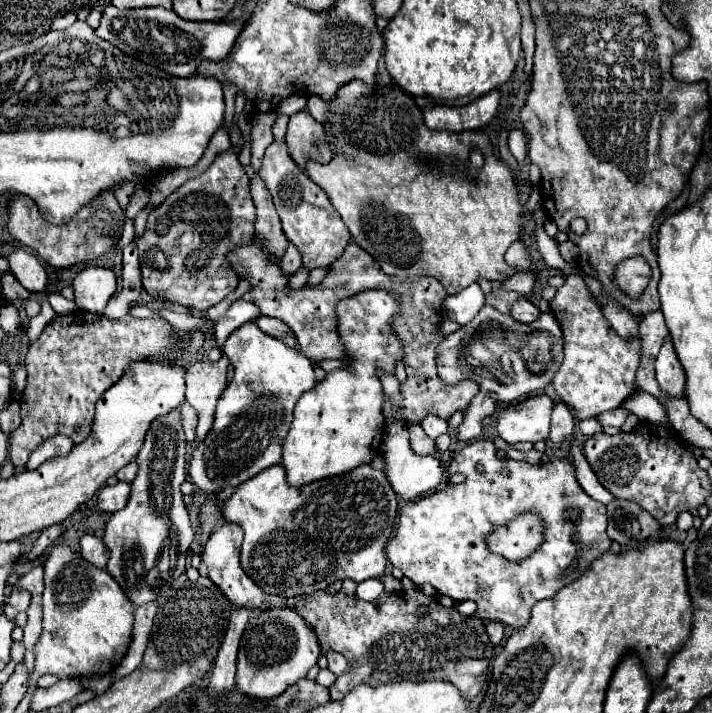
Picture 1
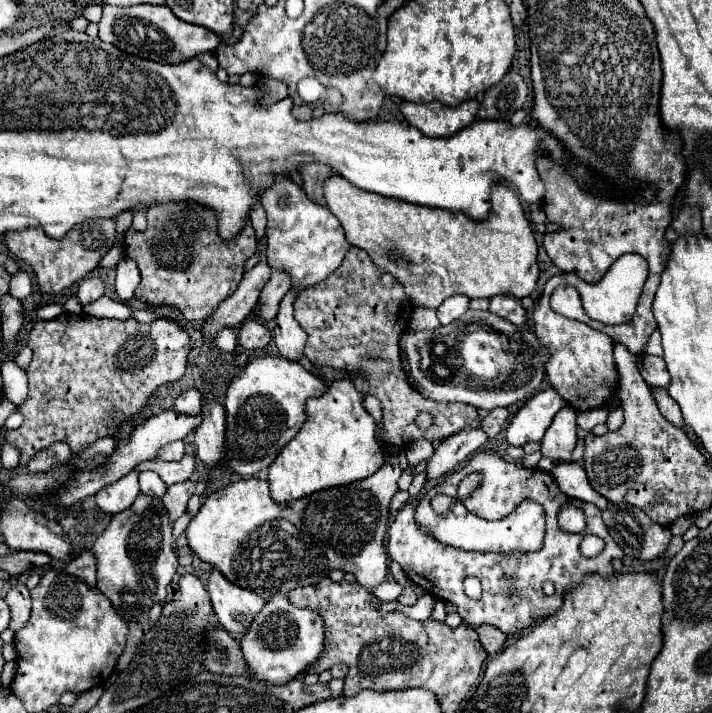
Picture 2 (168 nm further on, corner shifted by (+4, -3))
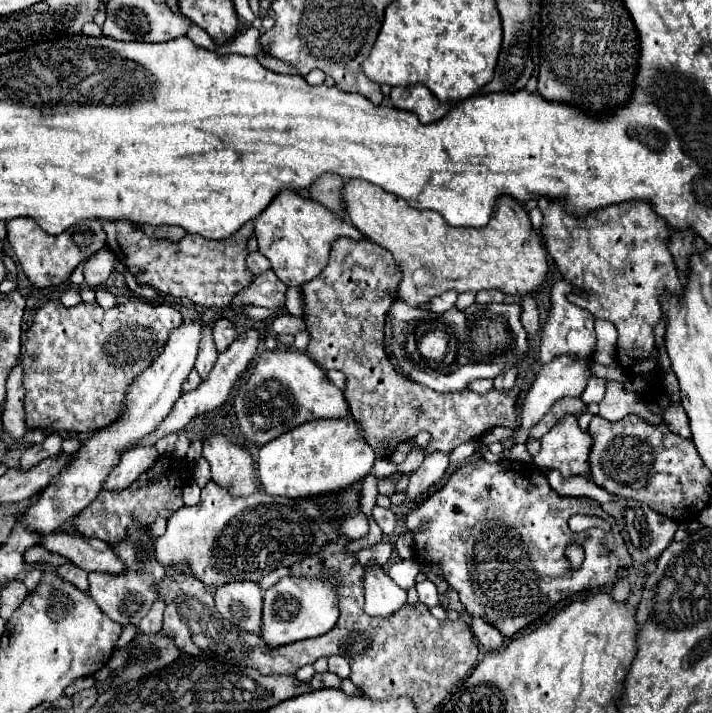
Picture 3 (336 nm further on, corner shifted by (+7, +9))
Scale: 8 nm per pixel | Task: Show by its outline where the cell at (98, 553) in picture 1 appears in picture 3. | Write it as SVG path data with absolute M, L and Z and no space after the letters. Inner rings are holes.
M63 564L63 566L57 568L57 574L59 574L61 578L69 580L71 584L75 584L77 588L81 588L83 592L87 592L87 588L89 588L89 580L87 580L89 572L81 570L81 568L73 566L73 564Z

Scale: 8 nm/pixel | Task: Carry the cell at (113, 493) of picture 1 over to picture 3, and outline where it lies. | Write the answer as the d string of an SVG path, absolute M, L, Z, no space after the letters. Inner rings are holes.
M135 446L127 450L121 456L121 462L109 472L107 480L103 482L103 490L119 492L129 488L143 472L147 472L155 462L159 454L153 446Z

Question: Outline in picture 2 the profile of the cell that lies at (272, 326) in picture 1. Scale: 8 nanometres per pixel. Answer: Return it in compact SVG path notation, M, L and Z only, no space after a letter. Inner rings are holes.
M248 318L238 332L238 344L246 350L264 350L270 344L270 338L270 330L256 318Z

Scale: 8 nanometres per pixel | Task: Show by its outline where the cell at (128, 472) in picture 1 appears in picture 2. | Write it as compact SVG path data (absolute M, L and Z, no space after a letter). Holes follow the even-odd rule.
M144 471L139 476L140 489L147 495L162 498L166 493L167 486L161 478L152 471Z

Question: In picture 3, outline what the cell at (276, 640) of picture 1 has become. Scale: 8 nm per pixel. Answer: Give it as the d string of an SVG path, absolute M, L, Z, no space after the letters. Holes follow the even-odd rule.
M281 578L277 584L265 590L263 594L263 622L261 638L267 646L285 646L307 638L317 638L327 634L339 618L337 592L333 590L333 580L311 580L311 578Z

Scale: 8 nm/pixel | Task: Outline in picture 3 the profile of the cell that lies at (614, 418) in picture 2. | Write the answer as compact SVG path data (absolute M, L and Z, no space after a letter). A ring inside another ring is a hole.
M609 380L605 398L599 402L599 416L605 418L605 420L615 422L615 420L621 420L621 418L625 418L629 414L641 414L641 418L649 420L651 424L659 424L663 420L661 416L651 414L647 410L645 402L637 394L627 392L621 382Z

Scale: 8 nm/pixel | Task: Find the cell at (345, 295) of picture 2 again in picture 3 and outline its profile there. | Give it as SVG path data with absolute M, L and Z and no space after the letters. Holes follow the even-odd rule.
M339 238L331 248L327 268L301 286L303 320L309 334L305 354L323 370L335 368L347 376L345 400L353 418L363 426L361 434L375 450L377 458L389 458L397 444L413 440L421 430L433 436L425 452L433 452L433 448L451 452L461 442L479 438L493 426L517 428L515 398L523 380L517 380L517 386L507 394L497 390L491 390L489 394L475 394L471 390L439 394L411 382L395 370L385 352L383 326L387 310L397 298L401 278L401 268L385 248L367 238ZM417 410L423 412L417 414Z

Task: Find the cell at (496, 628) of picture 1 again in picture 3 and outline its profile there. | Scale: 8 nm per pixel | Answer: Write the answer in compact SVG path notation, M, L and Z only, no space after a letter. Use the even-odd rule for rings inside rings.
M471 616L471 630L473 630L475 638L479 640L479 644L489 648L489 650L497 650L505 644L505 636L493 624L489 624L483 618Z

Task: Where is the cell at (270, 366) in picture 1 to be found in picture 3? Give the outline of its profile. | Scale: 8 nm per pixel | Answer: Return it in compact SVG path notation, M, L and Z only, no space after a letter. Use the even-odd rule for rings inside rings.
M265 350L239 384L233 410L239 422L241 436L265 446L277 436L315 418L343 418L349 412L343 392L327 378L307 354L299 350ZM271 380L271 382L269 382Z

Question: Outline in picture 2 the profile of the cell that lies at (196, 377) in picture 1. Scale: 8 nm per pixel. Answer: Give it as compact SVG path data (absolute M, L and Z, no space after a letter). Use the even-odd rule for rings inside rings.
M204 398L202 416L204 416L204 422L194 432L196 456L204 462L206 468L216 468L224 458L226 410L216 400Z

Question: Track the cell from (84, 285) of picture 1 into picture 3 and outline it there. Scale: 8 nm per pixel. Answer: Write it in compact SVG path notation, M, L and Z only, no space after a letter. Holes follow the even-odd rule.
M101 248L97 254L93 254L85 262L85 284L89 288L101 286L113 270L113 260L115 260L115 256L107 248Z

